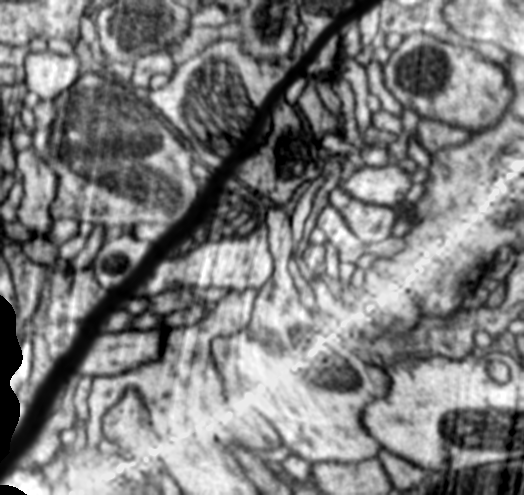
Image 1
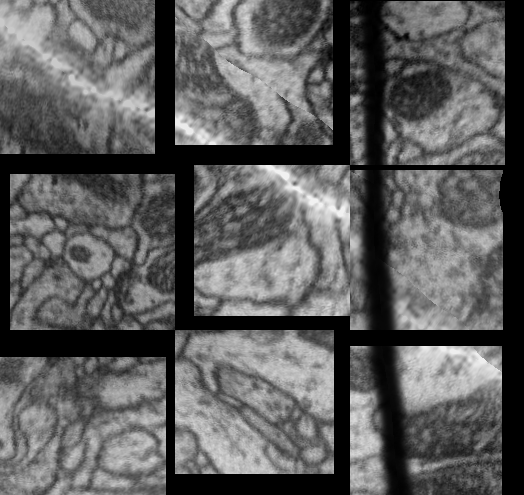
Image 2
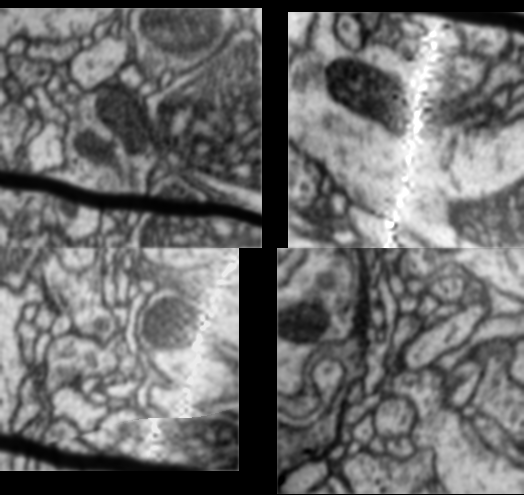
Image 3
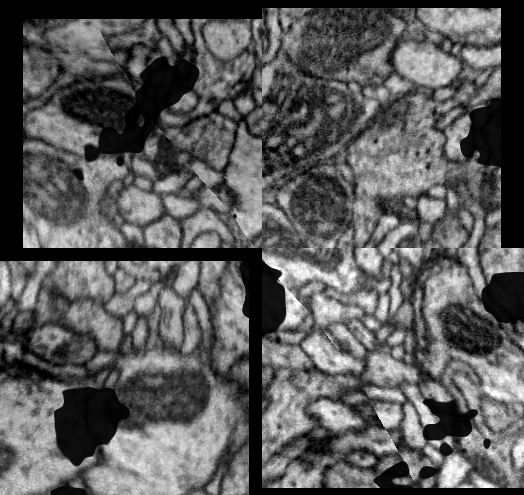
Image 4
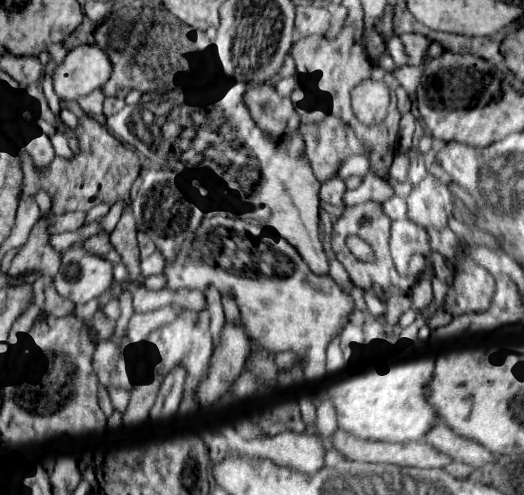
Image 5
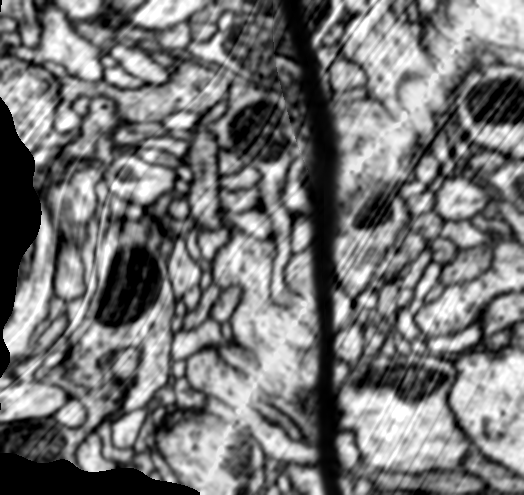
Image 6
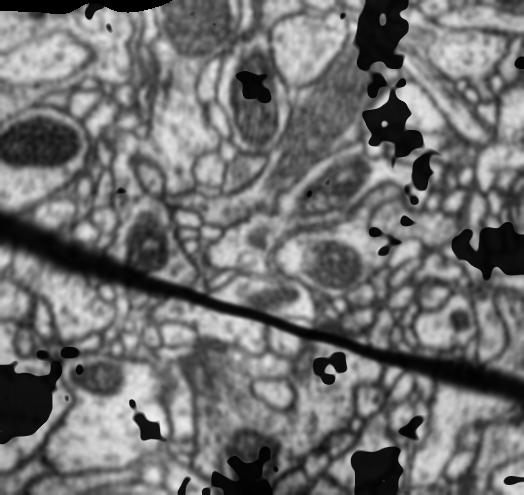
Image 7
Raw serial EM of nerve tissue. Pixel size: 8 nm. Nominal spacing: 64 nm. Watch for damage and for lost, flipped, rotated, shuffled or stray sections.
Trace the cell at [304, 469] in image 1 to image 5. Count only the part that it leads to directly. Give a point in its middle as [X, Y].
[325, 420]

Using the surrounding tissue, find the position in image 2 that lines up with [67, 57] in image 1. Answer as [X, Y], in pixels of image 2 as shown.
[35, 16]

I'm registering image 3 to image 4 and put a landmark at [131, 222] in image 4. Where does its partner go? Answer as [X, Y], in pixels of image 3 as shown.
[116, 447]

